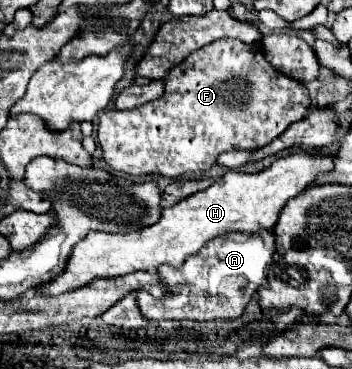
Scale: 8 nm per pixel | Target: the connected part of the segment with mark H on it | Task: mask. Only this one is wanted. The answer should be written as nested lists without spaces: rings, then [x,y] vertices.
[[[296,150],[294,154],[288,154],[284,158],[278,158],[276,162],[272,162],[270,168],[262,170],[262,172],[240,172],[240,170],[228,170],[222,178],[218,178],[210,188],[196,192],[192,196],[188,196],[186,200],[180,200],[168,208],[162,210],[162,218],[154,224],[154,226],[146,226],[142,230],[134,230],[130,234],[106,234],[106,232],[90,232],[84,240],[80,240],[80,244],[76,244],[76,248],[72,250],[72,256],[68,260],[68,268],[64,270],[64,276],[56,278],[52,284],[46,284],[44,288],[38,288],[42,294],[64,294],[76,288],[82,288],[86,284],[90,284],[94,278],[116,278],[116,276],[124,276],[124,274],[132,274],[138,270],[146,270],[146,272],[158,272],[158,266],[162,264],[170,264],[174,268],[178,268],[180,264],[184,264],[184,260],[192,254],[196,254],[208,240],[220,236],[220,234],[228,234],[228,232],[260,232],[260,228],[264,230],[272,230],[278,222],[280,210],[282,206],[298,196],[302,190],[306,190],[318,174],[330,172],[334,166],[334,152],[308,152],[308,150]]]

